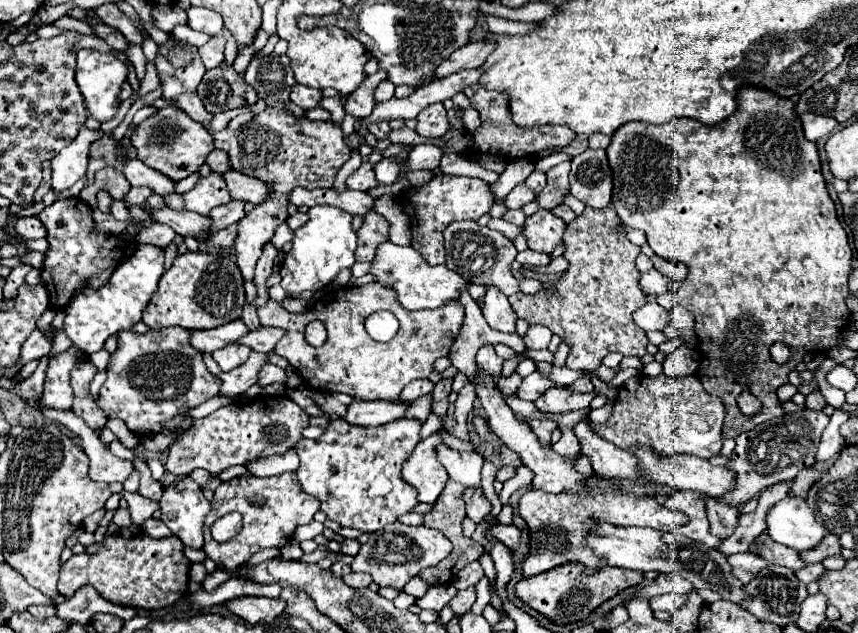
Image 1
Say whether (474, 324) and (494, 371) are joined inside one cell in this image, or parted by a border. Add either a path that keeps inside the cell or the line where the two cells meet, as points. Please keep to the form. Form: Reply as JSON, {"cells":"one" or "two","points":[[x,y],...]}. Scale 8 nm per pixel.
{"cells":"two","points":[[476,366],[475,357],[478,353],[478,350],[484,344],[490,343],[495,345]]}

